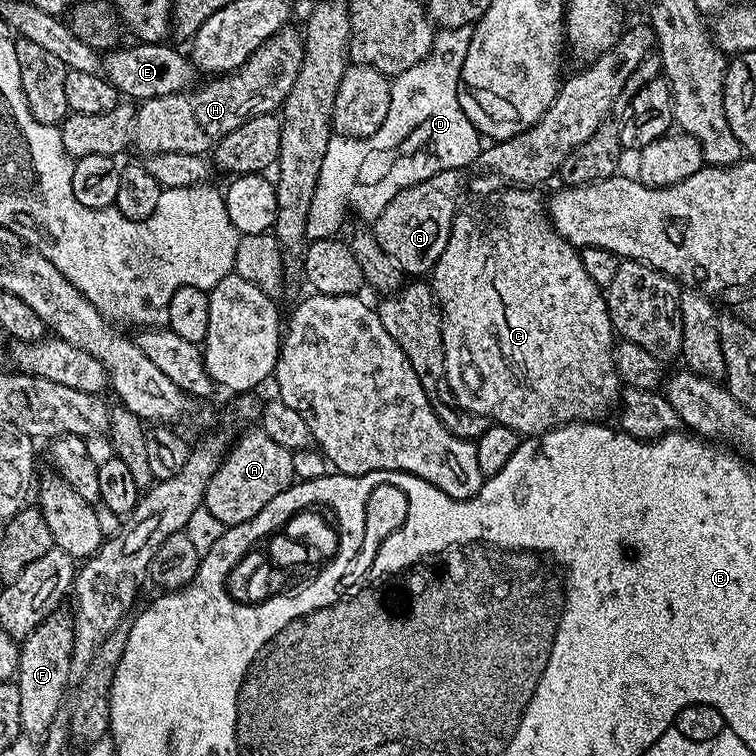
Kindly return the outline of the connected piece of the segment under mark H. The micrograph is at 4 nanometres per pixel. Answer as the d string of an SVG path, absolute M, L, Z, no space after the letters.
M299 27L278 29L240 68L212 78L209 84L191 90L150 98L136 108L136 118L130 133L131 143L140 154L169 152L170 154L211 153L230 130L238 130L242 122L281 107L302 67L304 38Z

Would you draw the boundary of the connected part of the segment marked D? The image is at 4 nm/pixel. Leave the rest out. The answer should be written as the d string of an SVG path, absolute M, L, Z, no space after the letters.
M471 25L437 29L433 33L428 57L393 77L391 81L387 116L392 120L408 120L410 144L414 148L412 170L416 174L416 183L425 181L442 170L464 170L464 167L479 159L482 151L482 137L466 118L465 111L458 102L457 92L472 29Z

